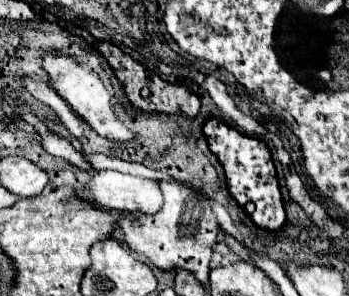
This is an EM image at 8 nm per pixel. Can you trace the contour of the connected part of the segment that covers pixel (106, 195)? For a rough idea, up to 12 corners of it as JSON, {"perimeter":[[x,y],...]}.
{"perimeter":[[95,172],[93,206],[155,214],[163,206],[157,180]]}

